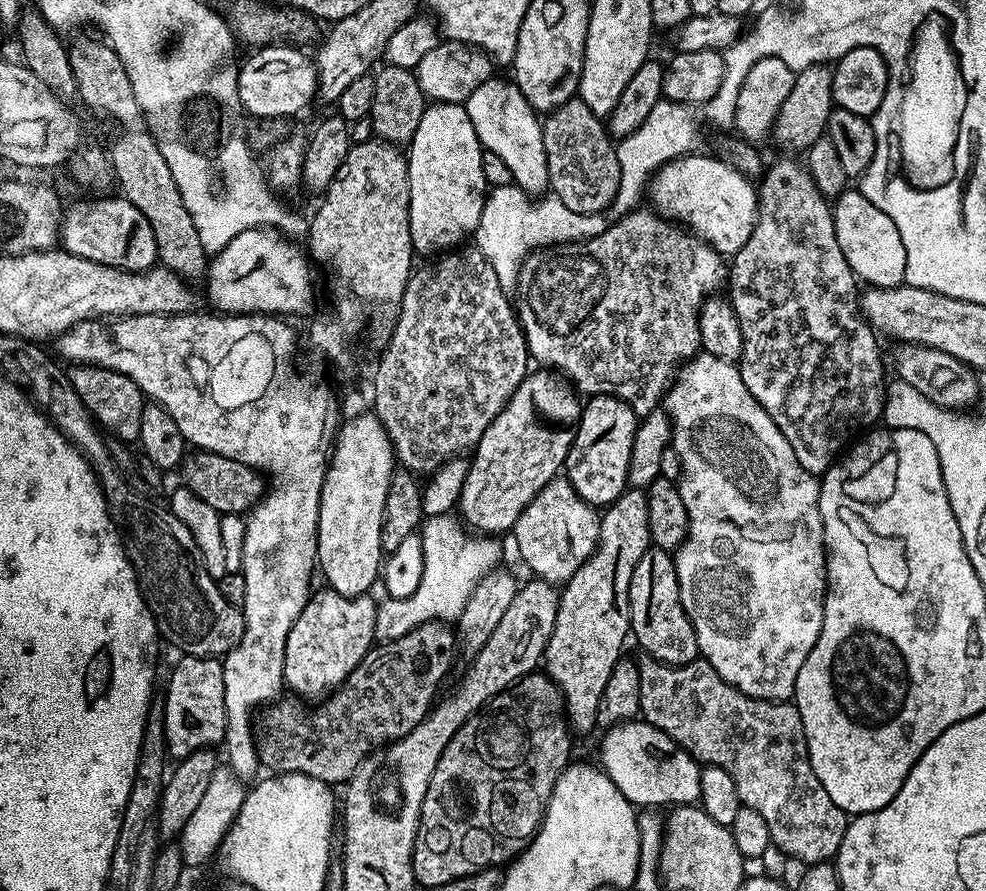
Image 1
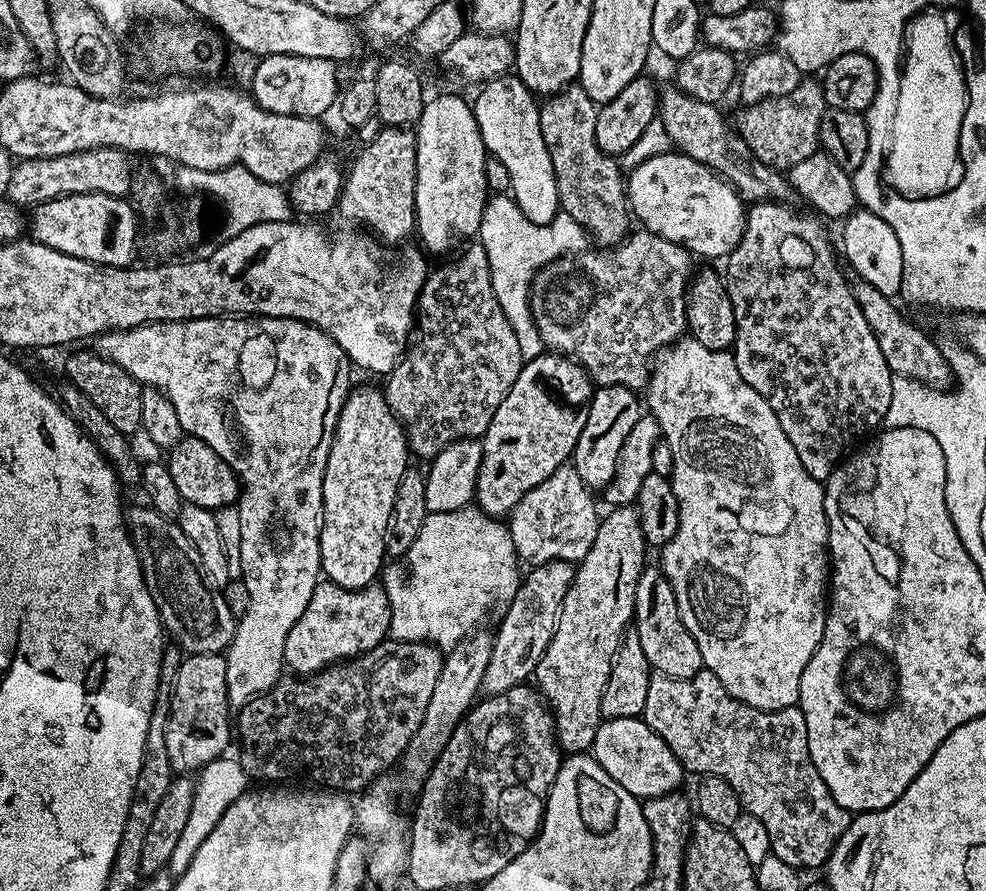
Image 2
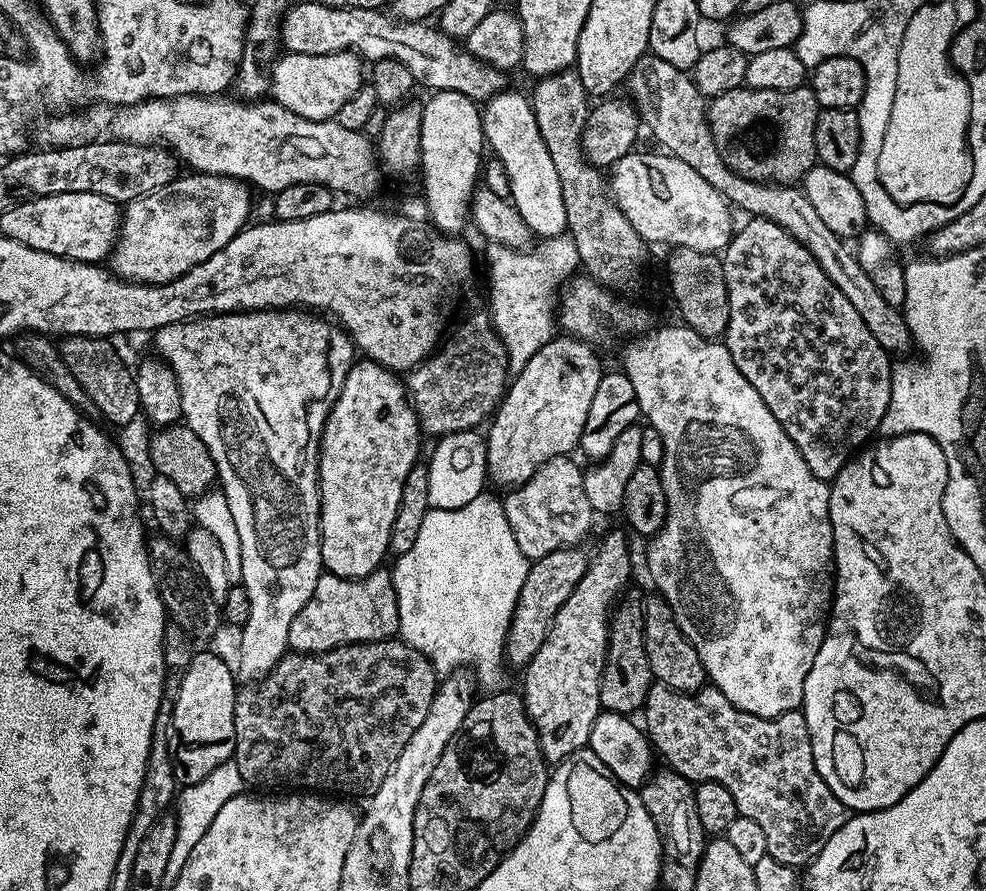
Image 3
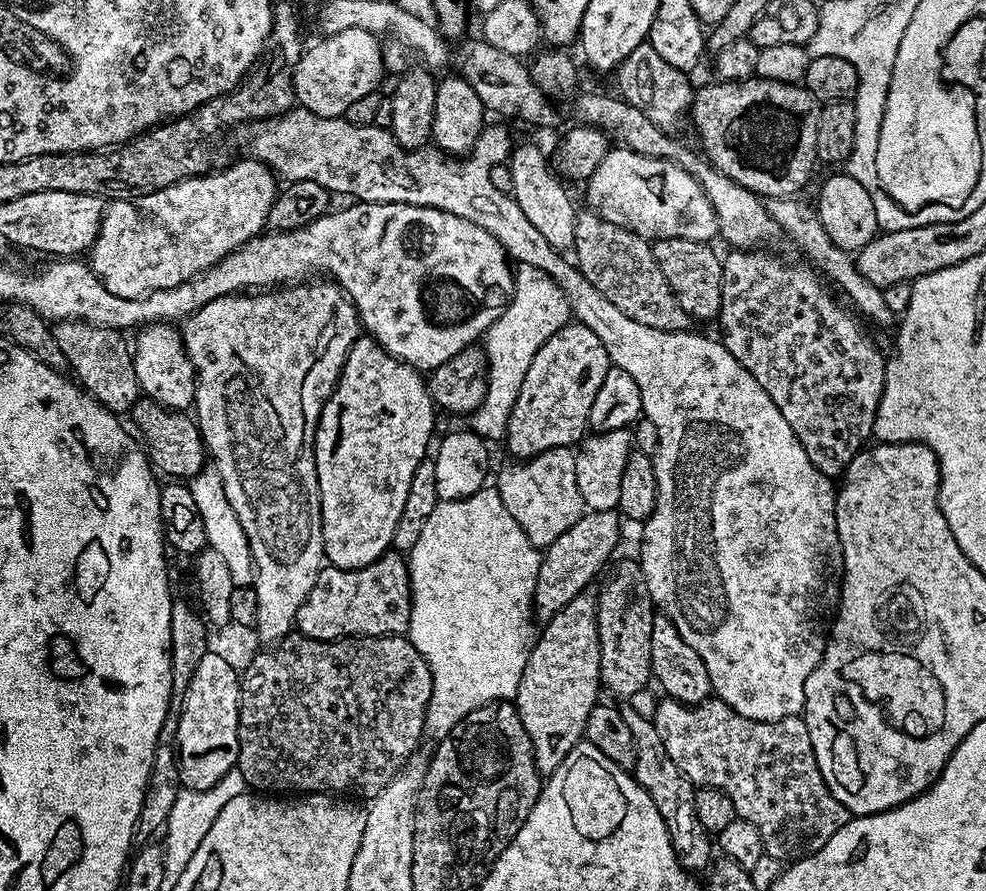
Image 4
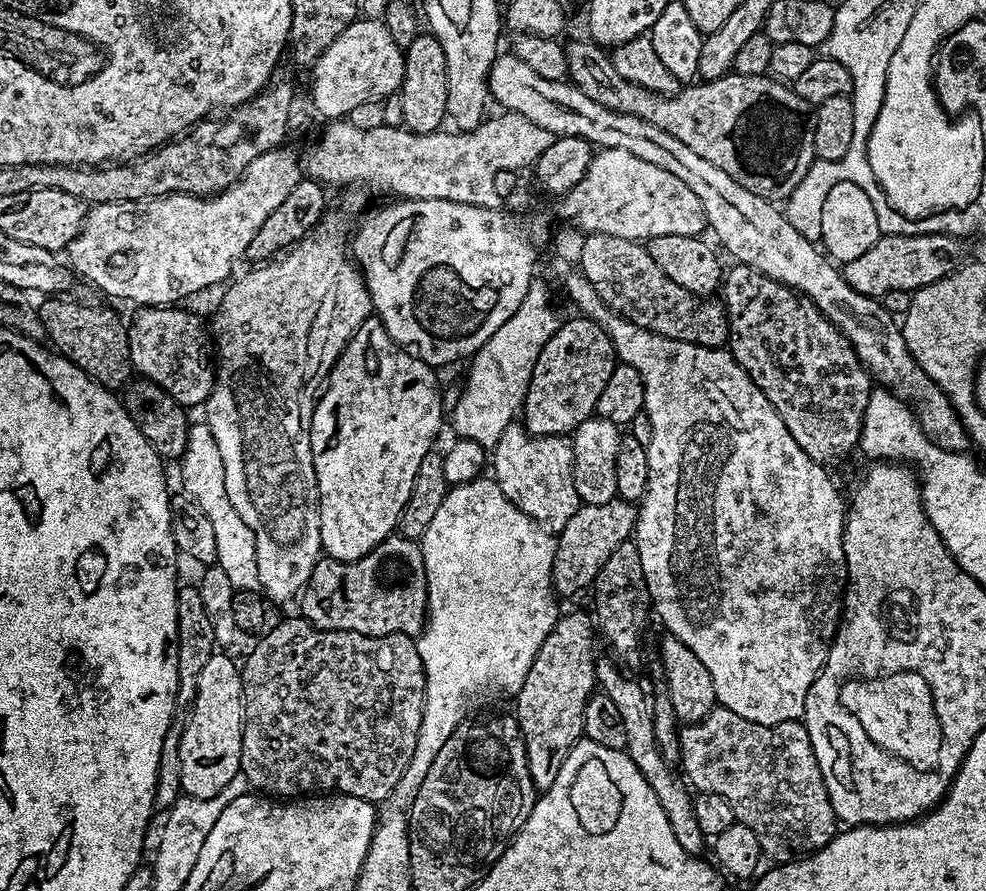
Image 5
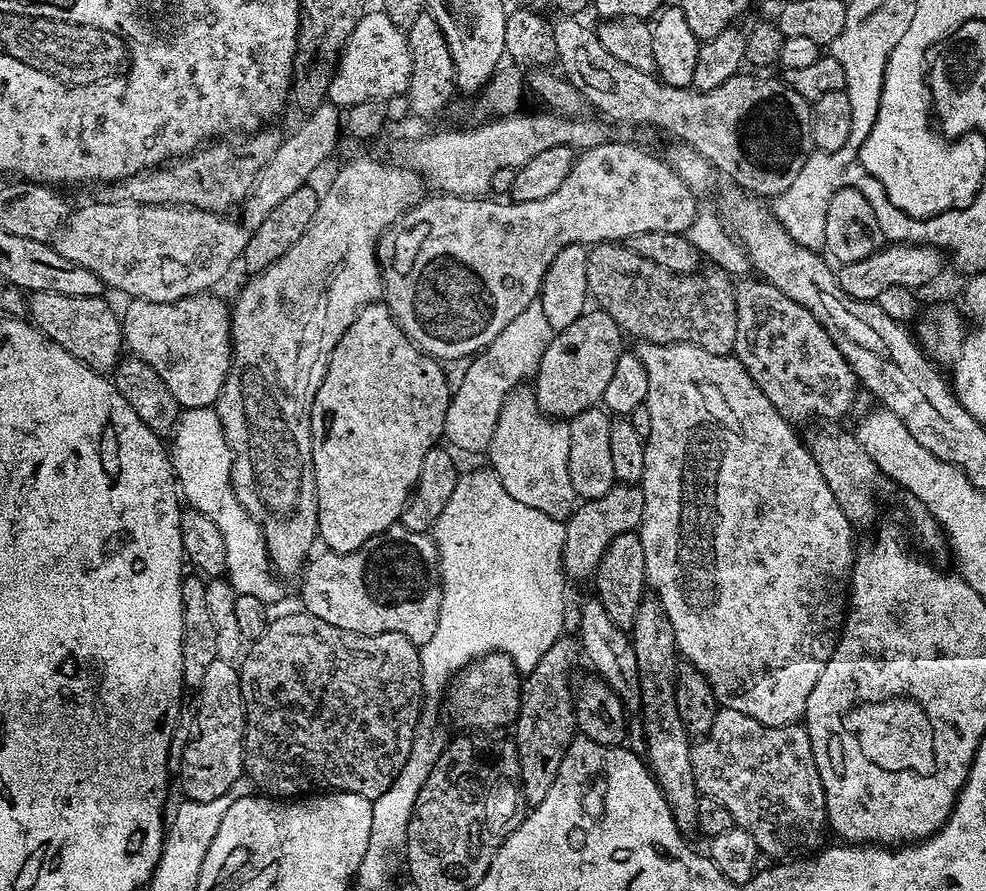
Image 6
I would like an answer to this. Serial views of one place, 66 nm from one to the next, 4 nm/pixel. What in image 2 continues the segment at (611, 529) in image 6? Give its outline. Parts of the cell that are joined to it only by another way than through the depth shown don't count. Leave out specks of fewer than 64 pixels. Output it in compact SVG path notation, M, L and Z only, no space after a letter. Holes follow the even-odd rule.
M551 560L527 569L520 581L520 589L503 609L505 612L500 620L500 629L495 629L492 637L490 666L486 666L482 685L487 695L502 694L525 683L535 673L542 654L546 654L546 646L550 646L560 607L575 573L576 564L570 560Z

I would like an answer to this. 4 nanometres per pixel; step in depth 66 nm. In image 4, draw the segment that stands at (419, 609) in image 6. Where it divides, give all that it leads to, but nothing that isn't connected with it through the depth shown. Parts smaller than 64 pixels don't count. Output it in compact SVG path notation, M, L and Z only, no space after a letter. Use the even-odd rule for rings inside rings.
M389 550L364 568L321 567L318 578L296 615L295 631L315 640L338 640L353 636L387 636L408 631L412 609L412 583L408 577L408 562L401 553Z

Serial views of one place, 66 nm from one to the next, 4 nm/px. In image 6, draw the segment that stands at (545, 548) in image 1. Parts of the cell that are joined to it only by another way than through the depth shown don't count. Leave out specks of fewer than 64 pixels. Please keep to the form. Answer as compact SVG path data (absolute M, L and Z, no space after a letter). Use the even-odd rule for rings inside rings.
M531 387L516 388L506 398L486 459L510 498L562 521L567 521L577 507L574 482L570 482L570 423L544 415Z

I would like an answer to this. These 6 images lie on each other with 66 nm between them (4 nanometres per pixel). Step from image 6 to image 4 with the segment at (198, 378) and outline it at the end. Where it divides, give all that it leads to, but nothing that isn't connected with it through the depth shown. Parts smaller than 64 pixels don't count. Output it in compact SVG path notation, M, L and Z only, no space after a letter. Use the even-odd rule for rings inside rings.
M171 323L143 325L135 333L136 344L132 348L134 374L140 383L141 393L147 399L156 400L164 408L188 410L196 399L196 367L184 349L182 336Z

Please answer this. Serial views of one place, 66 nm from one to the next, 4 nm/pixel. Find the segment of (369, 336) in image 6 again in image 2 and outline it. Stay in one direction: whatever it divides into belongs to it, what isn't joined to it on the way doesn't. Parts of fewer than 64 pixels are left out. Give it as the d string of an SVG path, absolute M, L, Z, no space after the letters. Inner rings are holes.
M360 388L349 391L348 397L344 399L344 405L340 411L340 416L336 420L336 432L332 436L332 445L330 446L330 454L328 455L328 465L326 466L326 474L322 482L322 498L324 499L324 521L320 527L320 566L323 575L329 581L343 588L365 588L368 584L373 583L377 579L376 575L380 572L380 563L386 560L384 551L384 535L388 529L390 522L390 514L394 506L394 494L398 494L398 478L402 478L402 474L410 467L410 449L408 447L408 433L404 431L404 426L400 420L390 410L390 406L386 402L383 391L377 388Z

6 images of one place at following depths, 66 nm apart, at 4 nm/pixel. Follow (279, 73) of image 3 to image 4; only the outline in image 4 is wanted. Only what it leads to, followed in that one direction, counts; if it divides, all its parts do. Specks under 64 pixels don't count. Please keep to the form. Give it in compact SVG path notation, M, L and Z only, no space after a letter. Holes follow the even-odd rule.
M357 28L334 32L320 39L324 40L318 41L309 52L307 49L296 63L296 69L292 73L292 91L299 107L306 111L322 118L340 118L343 117L346 106L350 106L350 102L381 87L380 79L386 76L384 50L381 41L372 32Z

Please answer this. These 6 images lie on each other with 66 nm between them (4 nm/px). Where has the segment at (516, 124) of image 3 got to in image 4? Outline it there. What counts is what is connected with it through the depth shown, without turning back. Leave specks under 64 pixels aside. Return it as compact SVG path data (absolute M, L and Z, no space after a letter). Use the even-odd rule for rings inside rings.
M532 144L517 145L508 160L512 172L512 198L521 207L538 232L546 238L557 252L565 253L575 247L574 226L576 225L576 206L573 206L569 194L561 183L563 181L551 168L543 154Z

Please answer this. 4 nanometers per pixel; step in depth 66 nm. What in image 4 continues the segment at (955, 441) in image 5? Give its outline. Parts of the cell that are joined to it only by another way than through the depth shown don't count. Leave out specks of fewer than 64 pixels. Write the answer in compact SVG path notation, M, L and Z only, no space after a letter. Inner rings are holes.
M477 42L468 48L464 56L462 79L478 94L489 113L506 112L521 116L528 124L548 124L552 120L549 97L534 82L529 65L521 57L511 56L494 46ZM588 92L585 96L577 95L576 112L583 123L606 133L617 145L630 149L650 158L671 160L682 170L686 170L702 186L706 198L710 198L710 206L714 206L714 214L718 218L720 227L718 236L722 241L732 244L736 250L752 250L763 240L772 240L778 235L778 227L774 218L768 213L768 205L759 196L746 190L738 182L726 178L717 168L713 168L703 155L691 152L684 144L679 144L677 137L659 129L654 122L650 122L640 110L630 105L619 95L603 96L600 92Z

